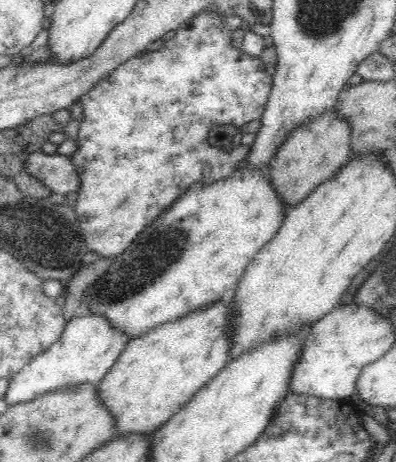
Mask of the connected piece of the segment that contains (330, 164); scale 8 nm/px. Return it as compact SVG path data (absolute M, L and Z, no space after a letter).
M334 108L306 121L287 136L268 166L272 189L274 189L276 197L280 199L280 203L284 203L286 210L304 200L308 193L312 192L320 183L330 180L351 159L349 138L350 125L336 115Z

